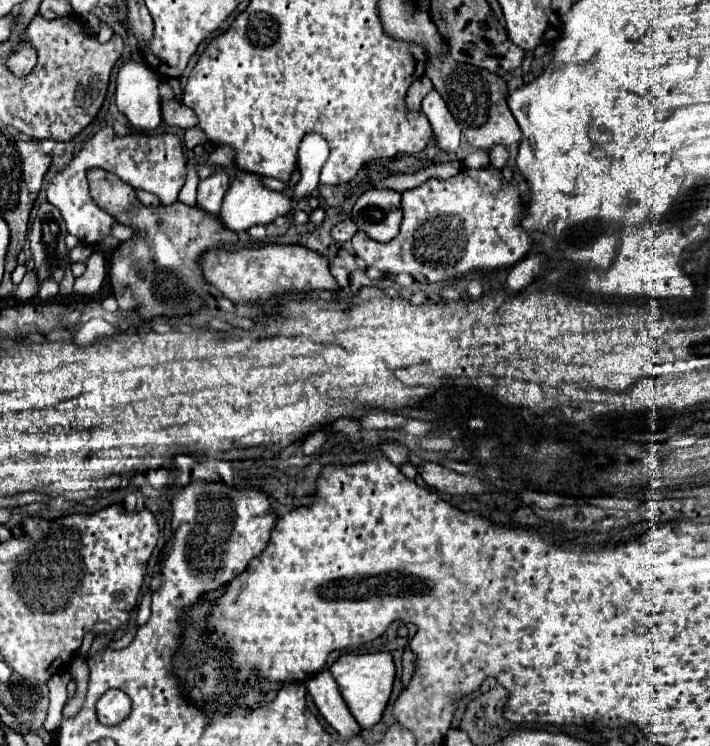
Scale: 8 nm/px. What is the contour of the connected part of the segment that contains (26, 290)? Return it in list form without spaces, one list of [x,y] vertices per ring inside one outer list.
[[[28,271],[22,279],[22,283],[16,287],[14,297],[20,301],[28,301],[30,297],[34,297],[38,293],[40,287],[36,287],[36,271]]]

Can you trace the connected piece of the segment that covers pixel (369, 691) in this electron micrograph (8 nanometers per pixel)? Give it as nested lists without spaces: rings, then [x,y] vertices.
[[[346,653],[330,667],[330,673],[336,677],[336,681],[340,685],[340,693],[344,697],[350,713],[356,717],[358,725],[362,729],[370,729],[376,723],[380,723],[382,713],[388,705],[392,685],[394,685],[394,675],[396,675],[392,655],[390,653],[364,653],[364,655]]]

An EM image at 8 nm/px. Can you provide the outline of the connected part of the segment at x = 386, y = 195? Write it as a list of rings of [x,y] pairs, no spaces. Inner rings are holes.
[[[370,189],[354,205],[350,219],[372,239],[392,241],[402,223],[402,195],[392,189]]]

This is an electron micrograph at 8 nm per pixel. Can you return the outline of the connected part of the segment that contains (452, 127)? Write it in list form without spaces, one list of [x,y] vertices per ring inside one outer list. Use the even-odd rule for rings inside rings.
[[[434,89],[422,101],[422,113],[428,117],[438,149],[444,153],[454,153],[460,145],[460,127],[448,111],[442,95]]]

